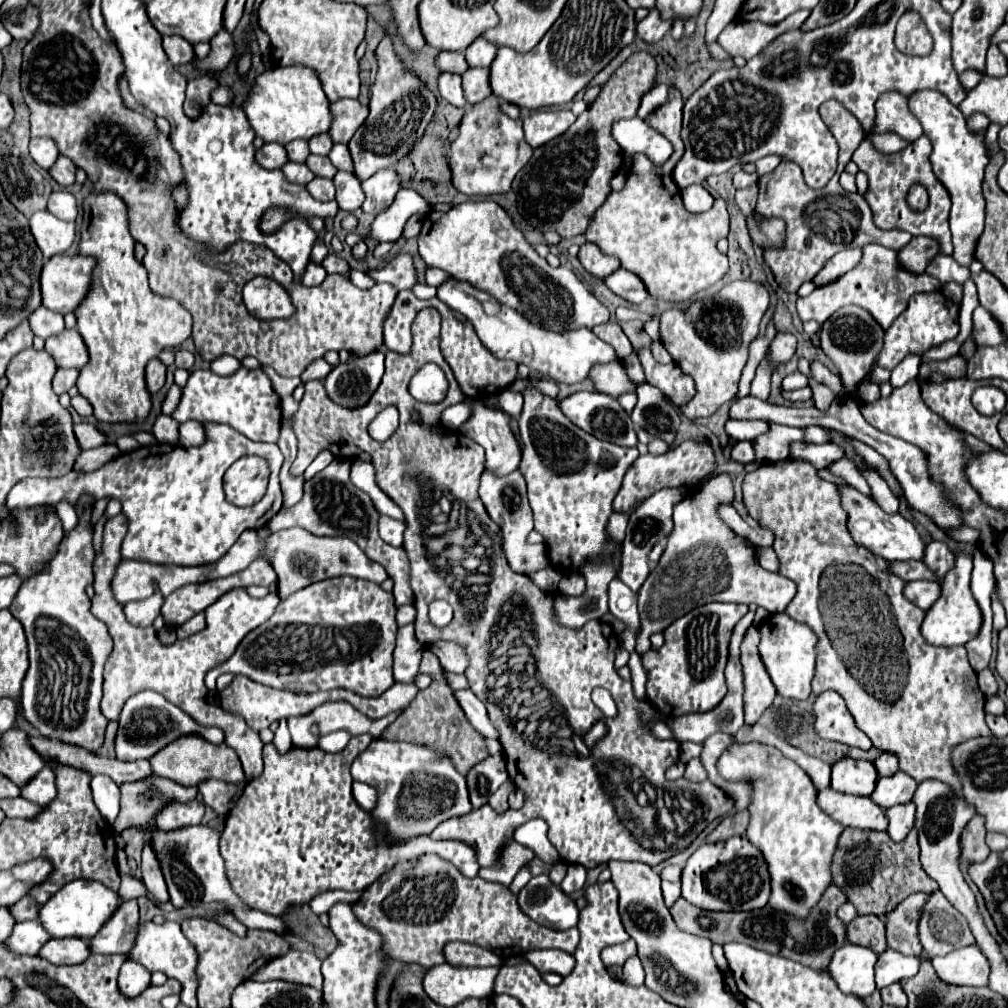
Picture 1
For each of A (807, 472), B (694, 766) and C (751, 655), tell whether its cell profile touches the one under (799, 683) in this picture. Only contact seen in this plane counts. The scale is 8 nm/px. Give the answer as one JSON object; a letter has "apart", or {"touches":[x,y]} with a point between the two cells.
{"A":{"touches":[816,645]},"B":"apart","C":{"touches":[763,662]}}

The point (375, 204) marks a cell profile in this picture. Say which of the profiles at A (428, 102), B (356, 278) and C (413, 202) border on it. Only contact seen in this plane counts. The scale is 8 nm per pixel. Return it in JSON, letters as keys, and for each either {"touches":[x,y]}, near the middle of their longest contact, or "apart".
{"A":{"touches":[377,171]},"B":"apart","C":{"touches":[391,204]}}

